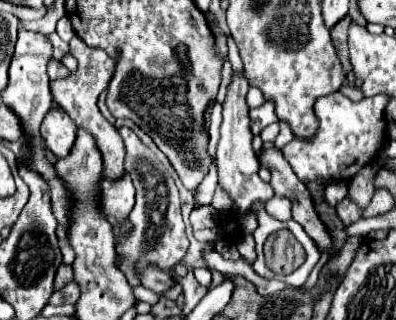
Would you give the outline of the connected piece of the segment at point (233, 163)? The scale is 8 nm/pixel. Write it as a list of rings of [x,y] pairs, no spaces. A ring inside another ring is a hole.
[[[232,73],[232,81],[228,85],[226,99],[222,103],[222,125],[220,125],[220,141],[216,147],[216,165],[218,165],[218,183],[232,199],[232,211],[234,213],[246,213],[256,201],[268,201],[274,191],[270,183],[264,183],[258,177],[258,157],[252,149],[252,131],[250,131],[250,119],[248,119],[248,105],[246,105],[246,93],[248,93],[248,79],[244,73]]]

